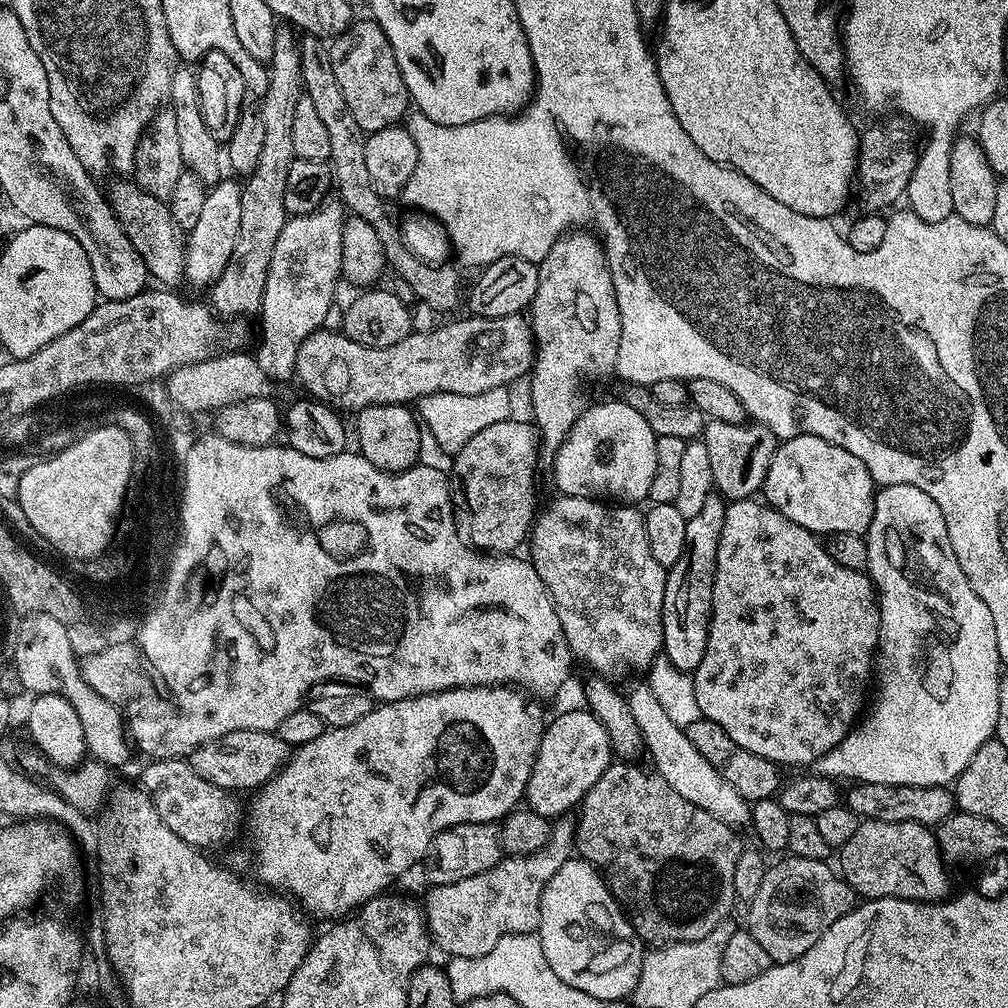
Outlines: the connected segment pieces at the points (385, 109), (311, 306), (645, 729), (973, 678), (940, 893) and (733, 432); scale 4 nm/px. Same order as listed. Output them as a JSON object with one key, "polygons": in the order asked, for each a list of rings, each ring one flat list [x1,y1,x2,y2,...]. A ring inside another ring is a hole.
{"polygons":[[[371,18,353,19,352,25,342,35,331,41,328,49,330,66,334,66,334,78,354,114,354,122,362,126,365,134,389,128,391,124,400,124,410,111,410,101,402,70,394,58,390,38]],[[329,198,310,214,293,216,284,221,282,234,274,242,264,297,260,303,260,345,254,348,258,366,273,382,292,380,296,371,298,346,310,334,325,327,324,319,336,296,336,283,341,283,342,226,346,209,339,199]],[[640,682,632,689,627,689,626,699,630,706,630,714,634,714,634,722,638,722,638,730,644,739,647,759,652,759,651,767,668,783,670,790,682,794,682,798,686,798,686,802,694,802,694,806,698,806,698,810,706,810,706,814,714,814,714,818,718,818,718,822,726,822,726,826,737,830,747,829,752,823,752,810,749,801,744,800,742,794,738,794,738,790,734,790,734,786,730,786,730,782,726,782,726,778,714,765,706,762,706,758,702,758,702,754,698,754,694,742,690,742,687,731,674,726,674,722,670,722,670,717,662,711,658,698,654,698,654,690,650,690,650,686,646,682]],[[883,486,876,493,874,518,870,522,866,533,868,541,868,566,867,575,871,576,872,583,878,593,880,602,880,646,876,650,874,661,874,684,880,689,876,692,876,705,868,717,865,715,853,727,848,735,842,738,834,750,817,760,814,768,821,776,831,778,833,781,848,780,869,784,889,784,890,786,922,786,923,788,943,788,951,785,970,766,970,758,978,754,978,750,987,740,993,739,998,722,998,690,1002,665,998,654,998,637,994,635,994,618,990,618,990,606,982,602,978,594,974,594,974,586,962,574,962,566,958,566,958,558,954,554,954,546,950,544,950,534,946,534,946,518,942,518,942,510,938,510,938,502,930,498,918,486]],[[861,819,850,842,838,849,838,856,840,875,864,900,902,898,935,904,937,900,949,899,949,869,936,845,936,833,927,824]],[[708,420,704,426,702,443,706,446,706,455,710,458,715,491,725,501,751,500,763,489,766,470,770,470,770,462,778,447,776,435,765,424]]]}

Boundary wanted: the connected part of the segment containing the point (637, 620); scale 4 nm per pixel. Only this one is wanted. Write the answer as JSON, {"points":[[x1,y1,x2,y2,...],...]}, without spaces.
{"points":[[560,494,555,498,544,513,541,511,535,517,530,533,530,562,552,595,568,648,577,661,585,660,593,673,605,678,616,678,619,672,643,673,652,667,664,646,662,602,668,577,666,569,650,554,644,512,636,506,601,502,589,496]]}

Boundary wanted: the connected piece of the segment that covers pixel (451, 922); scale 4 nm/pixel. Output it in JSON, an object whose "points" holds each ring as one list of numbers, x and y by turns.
{"points":[[560,818,551,825,546,846,528,856,505,855,490,870,474,874,474,878,462,878,462,882,450,882,429,887,428,897,422,900,422,911,433,945,448,952,449,957,478,958,490,954,498,946,498,938,510,934,535,933,540,926,540,899,546,890,546,882,558,874,558,870,573,855,576,830,571,819]]}

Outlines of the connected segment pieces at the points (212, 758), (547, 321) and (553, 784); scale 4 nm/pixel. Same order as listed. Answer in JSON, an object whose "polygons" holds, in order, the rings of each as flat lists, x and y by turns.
{"polygons":[[[238,730,198,746,198,750,191,754,190,763,194,774,206,778,206,782,214,782,214,786,226,788,233,794,241,794,247,788,259,790,283,768,289,755,288,744,282,742,282,738,278,738,275,731]],[[572,230,561,236,538,267,538,290,534,290,534,298,530,305,536,359,532,361,527,384,529,383,528,396,532,399,530,420,540,437,540,459,548,462,555,457,562,442,570,434,574,422,578,422,578,418,584,412,584,387,588,384,588,376,611,377,615,373,620,341,620,315,618,298,614,294,614,278,608,269,604,245,591,231]],[[587,710,564,712,553,720,549,719,524,791,527,807,549,818,563,817,583,801,594,782,598,782,613,763,610,738,594,713]]]}

